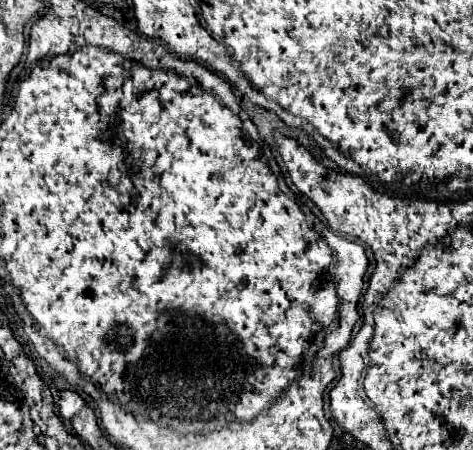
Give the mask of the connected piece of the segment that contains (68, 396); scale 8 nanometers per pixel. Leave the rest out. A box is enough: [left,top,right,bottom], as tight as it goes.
[59,390,85,420]

